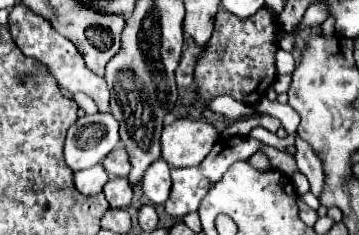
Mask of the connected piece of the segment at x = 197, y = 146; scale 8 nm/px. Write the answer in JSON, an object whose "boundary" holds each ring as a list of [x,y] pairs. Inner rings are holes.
{"boundary":[[[176,119],[162,131],[162,159],[170,167],[194,167],[204,161],[214,143],[218,131],[206,119]]]}

